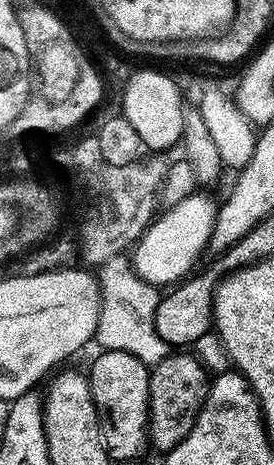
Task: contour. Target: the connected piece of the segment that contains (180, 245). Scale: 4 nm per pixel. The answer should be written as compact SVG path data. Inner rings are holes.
M192 194L180 199L155 221L153 219L133 247L130 256L136 273L144 281L157 286L187 277L202 250L206 250L211 243L218 210L216 200L212 201L202 194Z

